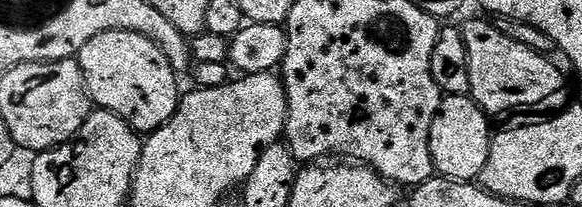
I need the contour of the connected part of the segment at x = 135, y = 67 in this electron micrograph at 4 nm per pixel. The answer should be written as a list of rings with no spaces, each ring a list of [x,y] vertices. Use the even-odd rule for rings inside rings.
[[[108,31],[104,35],[96,35],[78,52],[78,66],[82,68],[86,92],[91,102],[99,109],[106,109],[112,115],[124,119],[139,135],[149,135],[157,131],[161,125],[168,123],[178,109],[180,92],[178,93],[179,74],[175,73],[164,51],[156,47],[144,35],[132,31]]]

